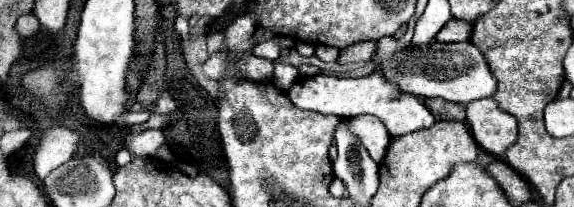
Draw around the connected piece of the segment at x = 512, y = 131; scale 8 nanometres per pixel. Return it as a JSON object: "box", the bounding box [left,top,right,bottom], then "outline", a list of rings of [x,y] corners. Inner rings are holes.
{"box":[465,98,517,156],"outline":[[[491,98],[473,100],[465,110],[475,142],[489,154],[503,156],[517,142],[517,120],[511,114],[501,112]]]}

